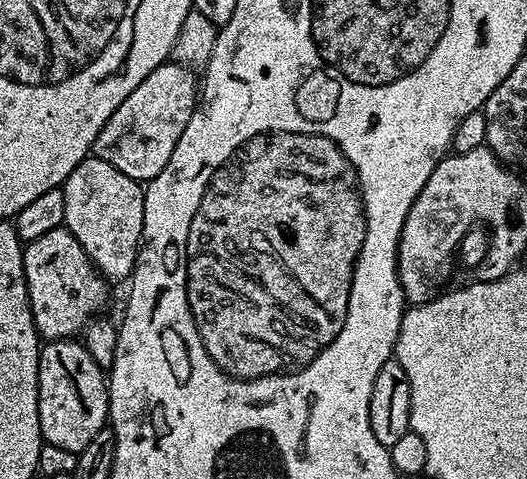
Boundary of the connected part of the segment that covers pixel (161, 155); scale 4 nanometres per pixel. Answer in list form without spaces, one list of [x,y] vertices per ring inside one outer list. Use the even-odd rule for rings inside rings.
[[[174,60],[149,72],[101,128],[93,147],[94,157],[113,164],[117,172],[125,172],[140,184],[157,177],[161,168],[169,164],[169,156],[173,156],[173,148],[177,148],[177,140],[181,140],[181,132],[185,132],[185,124],[189,124],[197,105],[197,78],[191,74],[194,73],[188,67]]]

